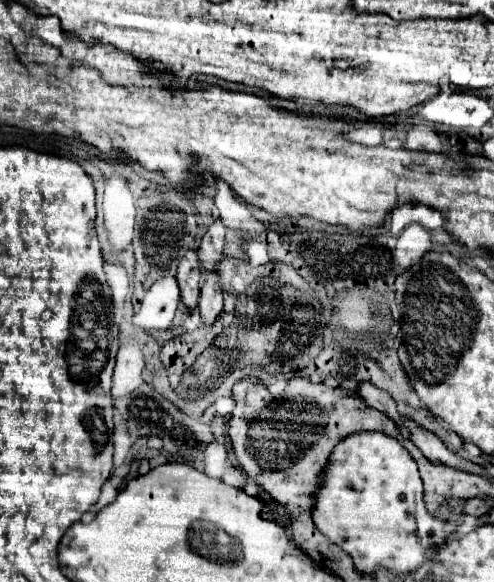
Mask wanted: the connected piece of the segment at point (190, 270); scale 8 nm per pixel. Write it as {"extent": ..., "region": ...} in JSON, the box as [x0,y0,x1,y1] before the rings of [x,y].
{"extent":[178,250,200,308],"region":[[[188,250],[186,256],[178,264],[178,286],[182,294],[182,302],[188,308],[196,306],[200,294],[200,264],[198,264],[198,250]]]}

